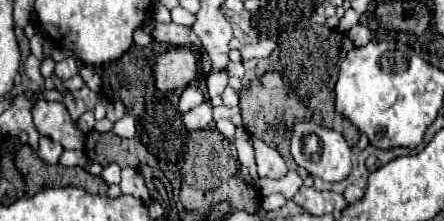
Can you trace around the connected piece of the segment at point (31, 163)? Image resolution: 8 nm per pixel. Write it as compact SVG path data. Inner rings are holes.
M28 144L20 146L20 150L16 152L16 168L22 172L26 180L28 194L36 194L44 188L60 188L70 184L100 196L108 192L108 184L100 180L100 176L94 176L84 168L60 168L58 164L44 164L44 160L40 160Z

